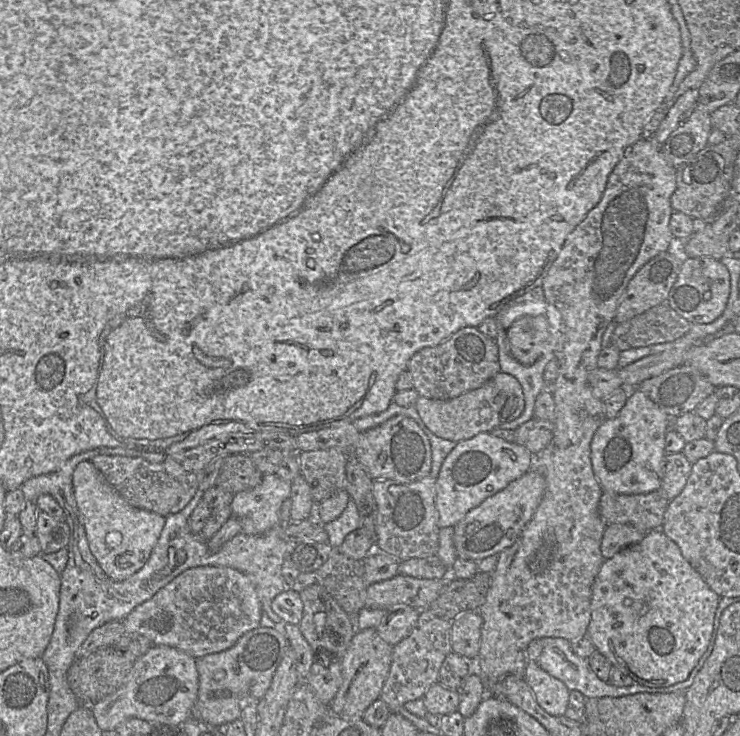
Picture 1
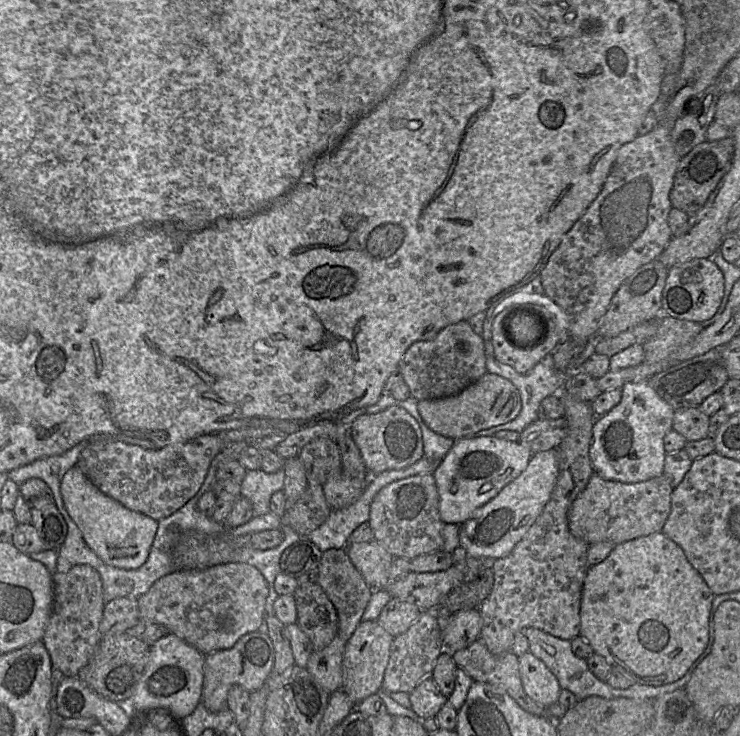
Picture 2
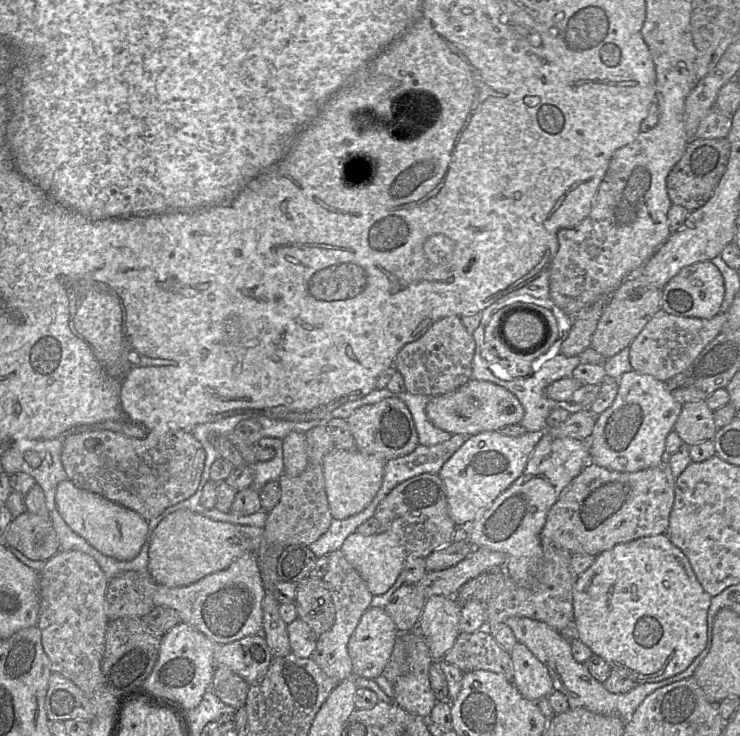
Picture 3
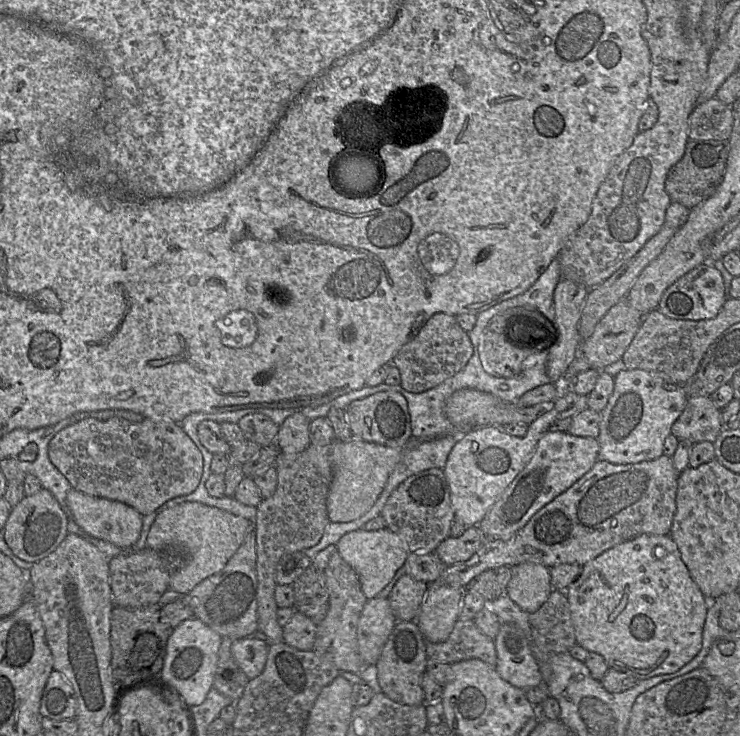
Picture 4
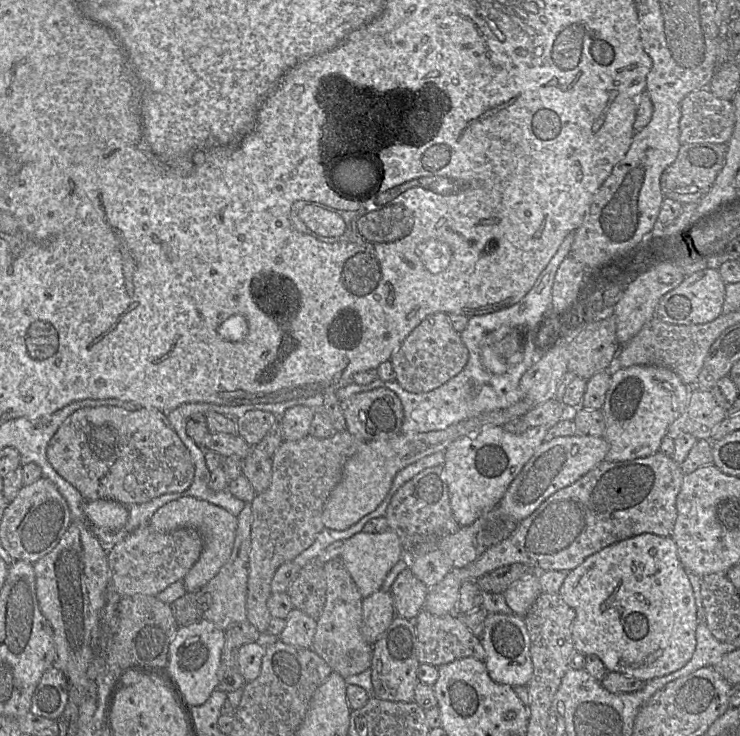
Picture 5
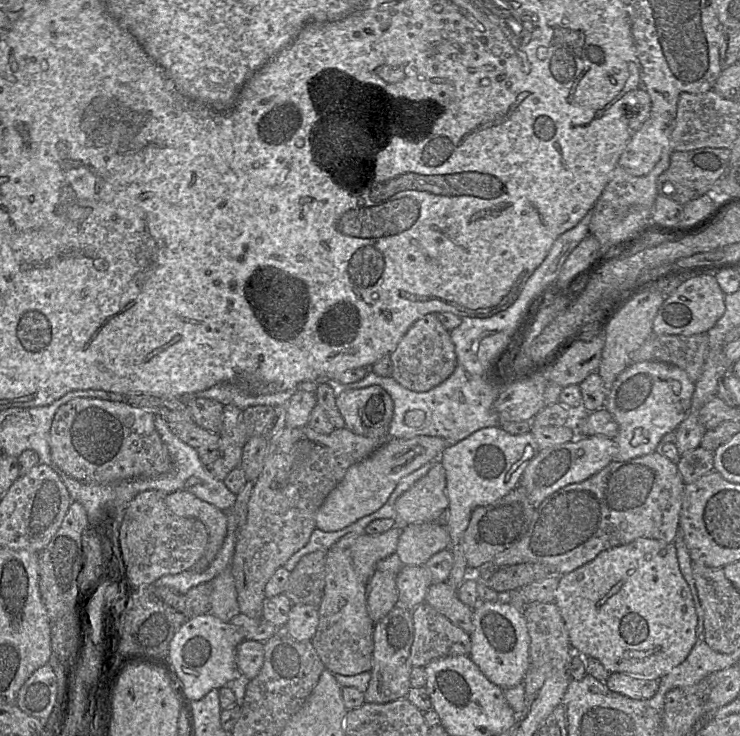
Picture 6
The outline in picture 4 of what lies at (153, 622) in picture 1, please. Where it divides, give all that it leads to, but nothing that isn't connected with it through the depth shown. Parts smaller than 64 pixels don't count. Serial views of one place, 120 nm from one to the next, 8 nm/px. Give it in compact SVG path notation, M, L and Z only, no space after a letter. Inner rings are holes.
M250 531L225 567L196 585L188 594L181 595L199 618L222 637L233 640L250 637L258 630L257 573L255 531Z

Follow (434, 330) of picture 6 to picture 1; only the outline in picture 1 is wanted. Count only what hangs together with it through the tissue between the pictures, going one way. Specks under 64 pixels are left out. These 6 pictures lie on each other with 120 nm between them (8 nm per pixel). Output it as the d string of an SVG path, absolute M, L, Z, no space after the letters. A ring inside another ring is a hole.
M464 327L434 347L417 351L409 360L413 389L429 399L450 400L477 389L500 372L499 353L495 340L488 338L476 327Z

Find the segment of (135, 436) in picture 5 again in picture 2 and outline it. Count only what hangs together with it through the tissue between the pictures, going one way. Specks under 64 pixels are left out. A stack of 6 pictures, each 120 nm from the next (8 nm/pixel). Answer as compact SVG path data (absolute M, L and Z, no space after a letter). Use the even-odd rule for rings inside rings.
M218 434L200 435L161 449L146 449L119 439L94 438L81 451L75 466L104 494L130 510L159 521L199 491L212 460L224 446Z

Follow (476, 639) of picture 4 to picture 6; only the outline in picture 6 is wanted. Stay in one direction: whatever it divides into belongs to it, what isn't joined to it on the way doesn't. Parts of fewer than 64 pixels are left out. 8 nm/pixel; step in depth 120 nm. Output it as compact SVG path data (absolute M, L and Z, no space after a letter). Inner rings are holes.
M427 603L418 605L411 614L414 637L410 661L413 666L424 668L438 658L469 656L471 638L462 628Z

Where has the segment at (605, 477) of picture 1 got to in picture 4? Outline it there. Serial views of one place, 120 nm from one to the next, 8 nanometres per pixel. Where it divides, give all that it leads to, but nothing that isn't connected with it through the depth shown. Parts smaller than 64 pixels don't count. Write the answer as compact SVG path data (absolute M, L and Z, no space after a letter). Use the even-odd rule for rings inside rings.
M625 369L614 377L614 389L606 407L600 412L599 459L613 464L632 464L654 460L663 453L665 438L671 434L673 423L684 410L688 396L683 385L673 382L666 374L641 369Z

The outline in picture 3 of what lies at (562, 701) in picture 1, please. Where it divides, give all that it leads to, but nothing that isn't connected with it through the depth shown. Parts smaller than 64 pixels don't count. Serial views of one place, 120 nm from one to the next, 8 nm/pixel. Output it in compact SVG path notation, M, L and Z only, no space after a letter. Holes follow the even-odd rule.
M517 642L510 656L514 670L513 684L521 695L537 701L552 693L553 682L547 668L524 644Z

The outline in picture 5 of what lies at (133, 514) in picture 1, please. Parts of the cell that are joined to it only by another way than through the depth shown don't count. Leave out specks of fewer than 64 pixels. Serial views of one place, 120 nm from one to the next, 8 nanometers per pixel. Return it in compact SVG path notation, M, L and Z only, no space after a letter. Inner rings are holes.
M105 499L87 500L84 513L92 524L112 532L121 530L129 517L127 506Z

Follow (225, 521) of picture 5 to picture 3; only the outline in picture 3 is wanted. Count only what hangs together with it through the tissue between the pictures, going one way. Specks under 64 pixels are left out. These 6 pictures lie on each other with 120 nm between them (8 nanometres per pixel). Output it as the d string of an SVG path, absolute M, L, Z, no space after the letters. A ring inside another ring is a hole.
M186 509L165 516L155 528L149 547L148 571L158 585L182 587L224 570L248 552L256 552L263 528L220 522Z

